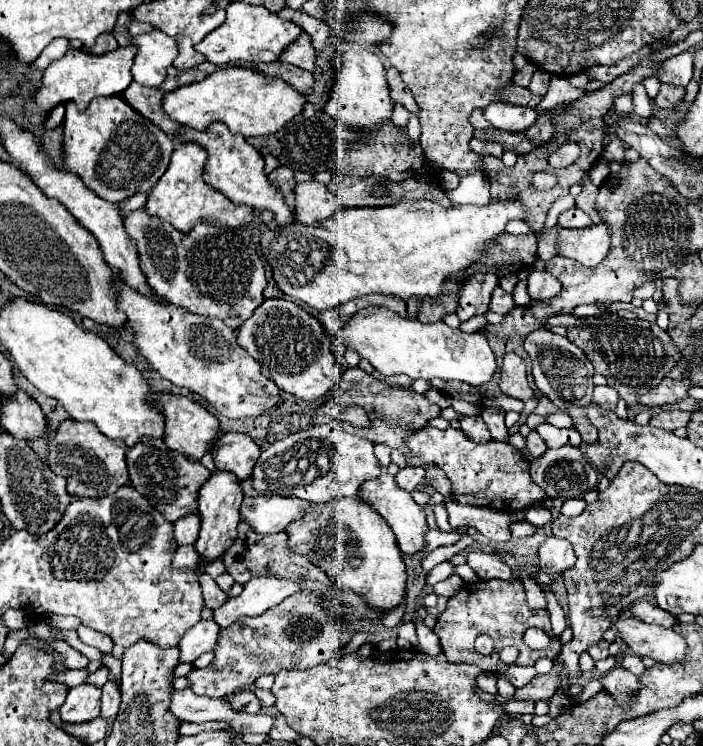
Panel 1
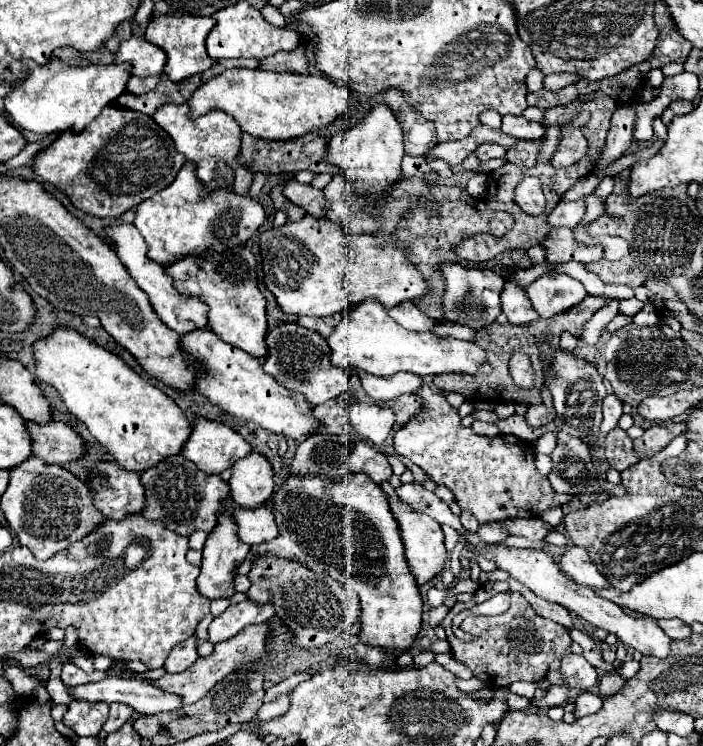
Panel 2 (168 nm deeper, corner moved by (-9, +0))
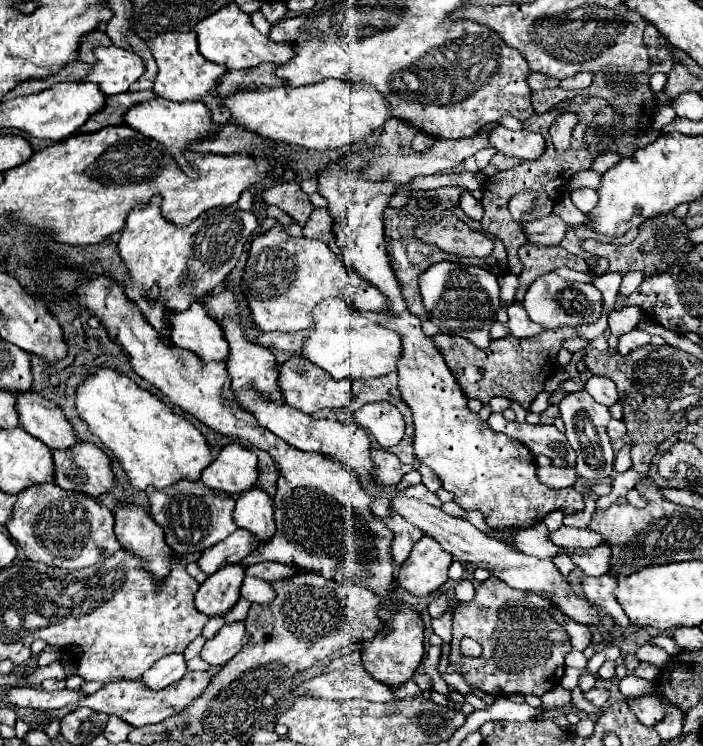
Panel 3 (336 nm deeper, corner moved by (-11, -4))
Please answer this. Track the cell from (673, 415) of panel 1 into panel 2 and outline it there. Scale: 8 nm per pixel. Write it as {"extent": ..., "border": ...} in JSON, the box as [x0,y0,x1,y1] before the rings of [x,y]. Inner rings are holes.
{"extent":[635,423,687,459],"border":[[[667,423],[667,425],[653,425],[649,427],[643,437],[635,439],[635,453],[639,459],[645,459],[645,457],[651,457],[655,455],[657,451],[665,449],[677,435],[683,435],[687,431],[687,425],[685,423]]]}

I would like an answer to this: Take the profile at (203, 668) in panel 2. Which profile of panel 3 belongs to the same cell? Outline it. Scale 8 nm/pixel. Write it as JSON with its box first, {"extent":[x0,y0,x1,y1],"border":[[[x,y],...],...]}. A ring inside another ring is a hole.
{"extent":[49,671,213,727],"border":[[[187,671],[183,675],[183,679],[179,679],[177,683],[171,683],[169,687],[165,687],[161,691],[149,689],[143,681],[115,681],[115,683],[107,683],[103,689],[99,689],[97,693],[89,695],[87,699],[83,699],[79,705],[67,705],[63,709],[49,711],[49,715],[61,719],[71,709],[89,707],[89,709],[95,709],[95,711],[103,711],[107,715],[123,717],[123,721],[127,721],[133,727],[143,727],[143,725],[159,723],[159,721],[163,721],[163,719],[167,719],[171,715],[181,713],[195,697],[199,697],[207,689],[207,685],[211,683],[211,677],[213,677],[211,671]]]}

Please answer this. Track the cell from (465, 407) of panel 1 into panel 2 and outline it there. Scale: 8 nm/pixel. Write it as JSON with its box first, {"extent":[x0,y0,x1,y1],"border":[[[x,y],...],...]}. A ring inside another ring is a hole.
{"extent":[496,413,557,442],"border":[[[516,413],[506,419],[499,420],[496,425],[501,434],[510,434],[527,442],[535,442],[542,435],[557,429],[553,421],[542,427],[534,428],[527,423],[524,416]]]}

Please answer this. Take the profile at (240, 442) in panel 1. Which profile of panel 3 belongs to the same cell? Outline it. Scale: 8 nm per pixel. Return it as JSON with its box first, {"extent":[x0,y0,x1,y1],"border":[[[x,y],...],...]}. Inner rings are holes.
{"extent":[233,485,275,541],"border":[[[259,485],[239,495],[235,511],[233,511],[233,519],[237,527],[253,531],[259,541],[267,541],[275,533],[273,501]]]}

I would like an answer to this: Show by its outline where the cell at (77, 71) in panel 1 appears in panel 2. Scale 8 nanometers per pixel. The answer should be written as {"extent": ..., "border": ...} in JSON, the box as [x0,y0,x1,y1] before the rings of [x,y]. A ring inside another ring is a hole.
{"extent":[5,61,129,135],"border":[[[63,61],[37,65],[23,81],[13,85],[13,91],[5,95],[5,111],[13,121],[33,133],[49,135],[63,131],[83,131],[105,105],[113,103],[129,81],[129,65],[89,65],[69,67]]]}

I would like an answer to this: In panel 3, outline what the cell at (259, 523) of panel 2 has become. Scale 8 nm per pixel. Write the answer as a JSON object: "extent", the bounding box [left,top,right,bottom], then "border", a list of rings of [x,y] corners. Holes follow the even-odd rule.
{"extent":[199,527,259,575],"border":[[[239,527],[235,533],[231,533],[231,537],[223,539],[221,543],[207,549],[199,559],[199,567],[207,575],[211,575],[227,563],[239,563],[243,557],[247,557],[249,553],[255,551],[257,543],[259,543],[259,539],[251,531]]]}

